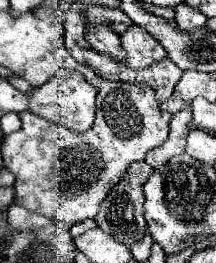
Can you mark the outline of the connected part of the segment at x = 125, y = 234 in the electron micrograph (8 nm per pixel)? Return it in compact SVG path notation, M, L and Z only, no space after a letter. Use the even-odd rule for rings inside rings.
M147 162L131 164L127 174L123 176L123 180L111 188L111 192L107 194L107 198L99 206L99 214L95 216L95 222L101 230L111 232L117 242L131 246L131 244L139 242L143 238L143 234L147 234L147 224L143 218L143 190L141 190L141 186L143 186L143 180L147 180L147 176L151 172L153 172L153 168Z

